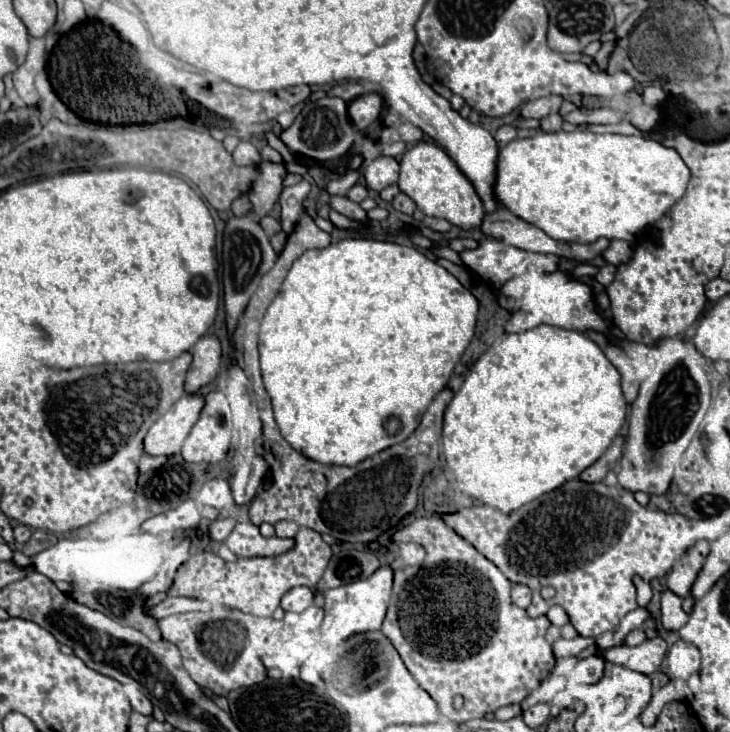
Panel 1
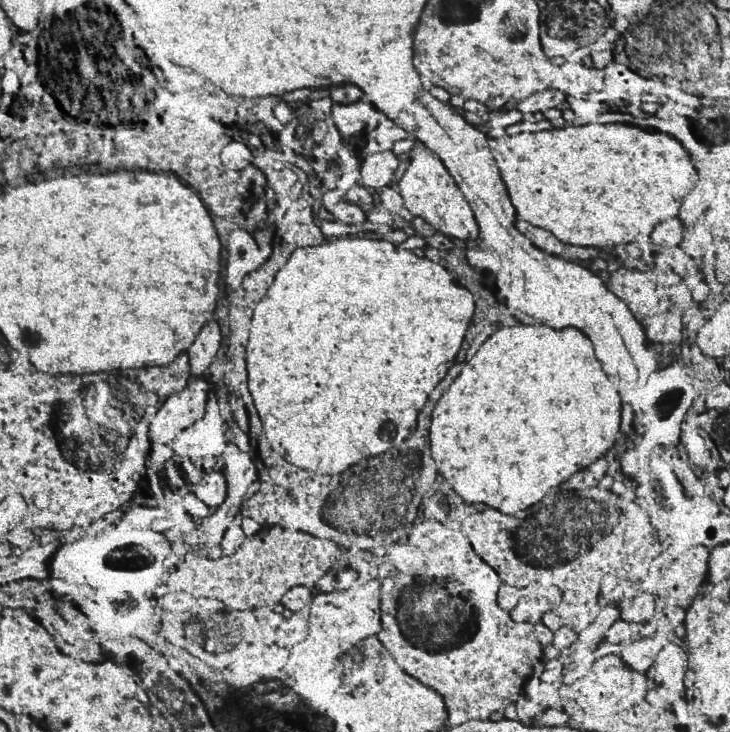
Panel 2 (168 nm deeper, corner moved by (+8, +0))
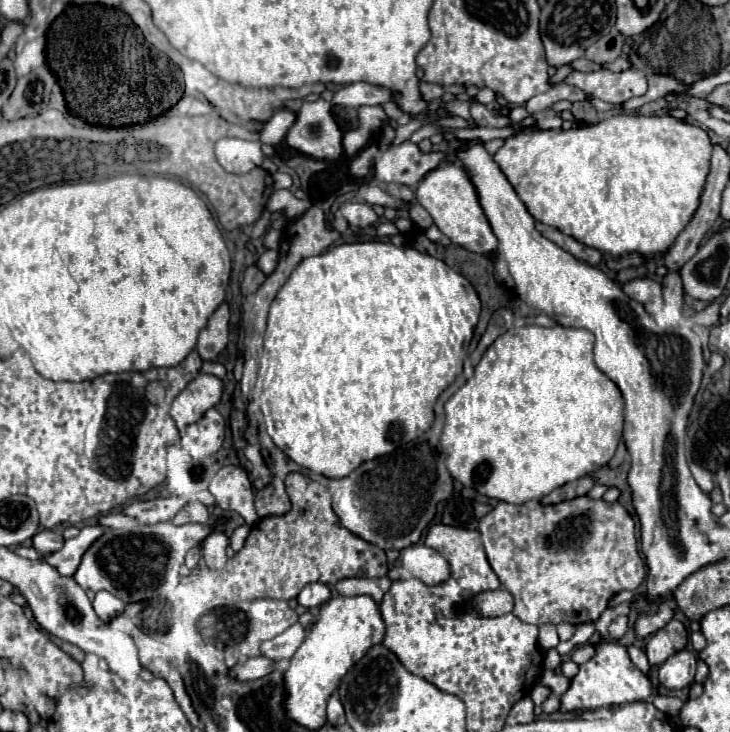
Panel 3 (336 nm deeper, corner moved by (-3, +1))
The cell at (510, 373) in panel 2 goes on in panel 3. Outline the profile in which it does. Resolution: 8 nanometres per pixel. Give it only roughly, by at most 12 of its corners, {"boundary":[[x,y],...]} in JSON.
{"boundary":[[513,327],[445,403],[451,477],[521,505],[607,465],[593,333]]}

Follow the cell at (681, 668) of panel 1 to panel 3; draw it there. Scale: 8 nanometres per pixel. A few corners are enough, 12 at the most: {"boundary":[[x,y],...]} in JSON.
{"boundary":[[683,649],[659,667],[659,683],[683,689],[693,683],[697,657]]}

